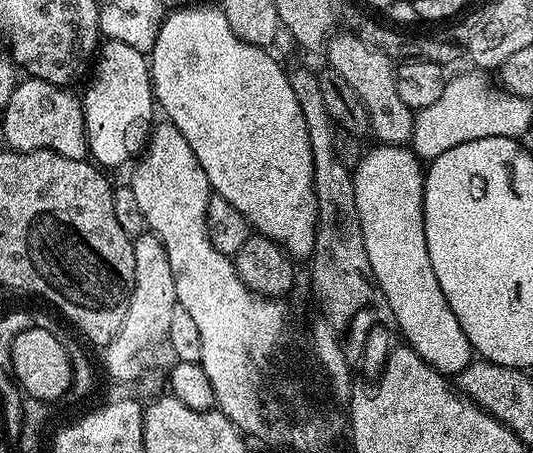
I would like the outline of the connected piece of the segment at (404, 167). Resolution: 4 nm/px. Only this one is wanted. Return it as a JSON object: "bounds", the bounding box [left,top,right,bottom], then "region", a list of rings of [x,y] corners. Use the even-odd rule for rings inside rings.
{"bounds":[352,144,472,378],"region":[[[378,144],[374,149],[363,151],[362,161],[352,169],[354,178],[354,189],[356,190],[356,210],[360,210],[360,230],[364,230],[364,250],[368,250],[368,262],[372,266],[374,281],[378,284],[378,289],[384,294],[386,308],[394,315],[394,320],[398,323],[398,328],[402,331],[405,343],[424,362],[428,362],[430,368],[442,373],[447,378],[457,377],[459,372],[463,372],[472,363],[472,349],[464,330],[460,330],[460,322],[456,322],[456,314],[452,314],[452,306],[444,298],[444,290],[440,290],[440,282],[436,282],[436,273],[432,270],[432,258],[428,258],[428,238],[424,234],[424,164],[414,155],[409,147],[401,144]]]}

